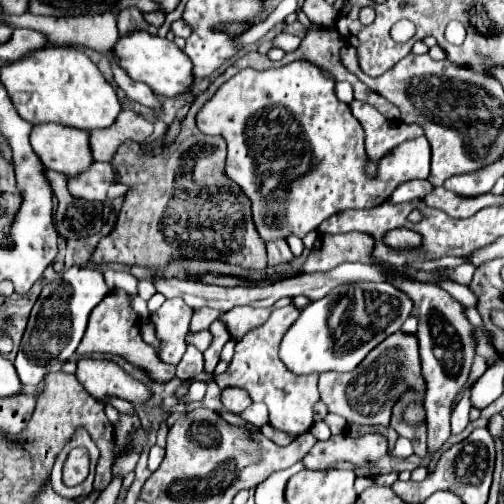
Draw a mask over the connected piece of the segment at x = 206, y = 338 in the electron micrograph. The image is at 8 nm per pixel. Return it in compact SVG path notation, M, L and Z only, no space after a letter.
M196 331L196 333L188 333L186 335L186 343L194 345L196 349L204 351L204 347L210 345L210 333L208 331Z

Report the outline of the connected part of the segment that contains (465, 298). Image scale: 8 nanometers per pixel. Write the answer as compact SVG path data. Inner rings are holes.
M440 283L440 285L446 293L456 297L458 303L462 303L464 307L476 307L476 299L472 299L474 293L466 285L460 285L460 283Z

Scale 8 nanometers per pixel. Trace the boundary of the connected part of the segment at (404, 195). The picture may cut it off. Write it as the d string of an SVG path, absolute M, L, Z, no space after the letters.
M406 181L394 189L394 193L390 195L388 201L390 203L404 203L404 201L412 201L416 197L424 199L430 191L432 191L432 185L428 181Z

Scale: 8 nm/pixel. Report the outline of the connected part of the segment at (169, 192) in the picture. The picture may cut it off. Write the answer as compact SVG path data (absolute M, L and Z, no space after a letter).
M312 25L308 29L308 35L302 39L300 49L296 49L294 53L286 53L282 61L270 61L266 55L250 51L236 59L232 67L228 67L218 79L212 81L212 85L204 93L194 99L194 105L190 107L190 113L182 123L180 137L168 149L164 149L162 155L142 157L144 147L140 143L122 143L110 163L118 175L118 181L130 187L126 201L128 213L124 213L126 219L122 217L118 221L118 229L98 243L98 249L94 251L92 259L96 263L118 261L128 265L148 265L152 271L156 271L160 267L166 267L166 261L172 259L206 257L238 263L244 267L264 269L266 247L262 247L262 239L252 221L250 199L244 195L244 191L240 191L236 183L232 183L232 179L228 179L224 171L226 143L222 137L204 135L200 129L196 129L196 113L212 97L212 93L240 69L252 67L264 71L270 67L282 67L292 61L304 59L330 71L336 81L348 81L354 87L354 99L376 107L386 119L398 121L400 111L392 103L376 95L372 89L362 85L356 75L346 71L338 55L340 45L344 45L344 39L340 39L334 29L322 29L318 25Z

